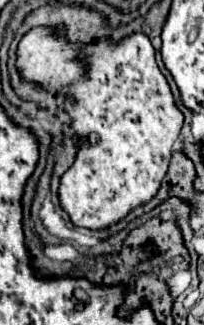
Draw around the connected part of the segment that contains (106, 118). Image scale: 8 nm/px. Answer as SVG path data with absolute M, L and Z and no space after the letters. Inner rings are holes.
M33 29L19 43L17 67L23 71L23 77L27 81L37 81L45 87L55 85L61 93L71 93L75 97L77 103L69 107L69 117L73 119L73 133L83 137L83 141L75 163L61 177L59 201L61 207L69 213L73 225L87 229L105 229L157 193L173 157L173 143L179 139L183 127L183 113L175 105L169 81L155 61L155 49L147 35L135 33L121 43L101 41L99 45L85 47L85 53L89 55L87 69L85 61L75 59L77 51L79 47L67 45L61 37L51 35L49 29ZM91 135L97 137L97 145L89 145L87 139Z

